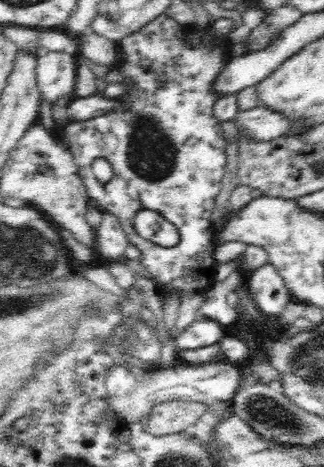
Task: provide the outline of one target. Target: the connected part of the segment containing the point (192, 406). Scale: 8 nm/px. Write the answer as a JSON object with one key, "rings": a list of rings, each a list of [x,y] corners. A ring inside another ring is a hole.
{"rings":[[[172,400],[159,403],[151,412],[141,416],[141,430],[155,436],[191,430],[195,422],[208,411],[204,402]]]}

